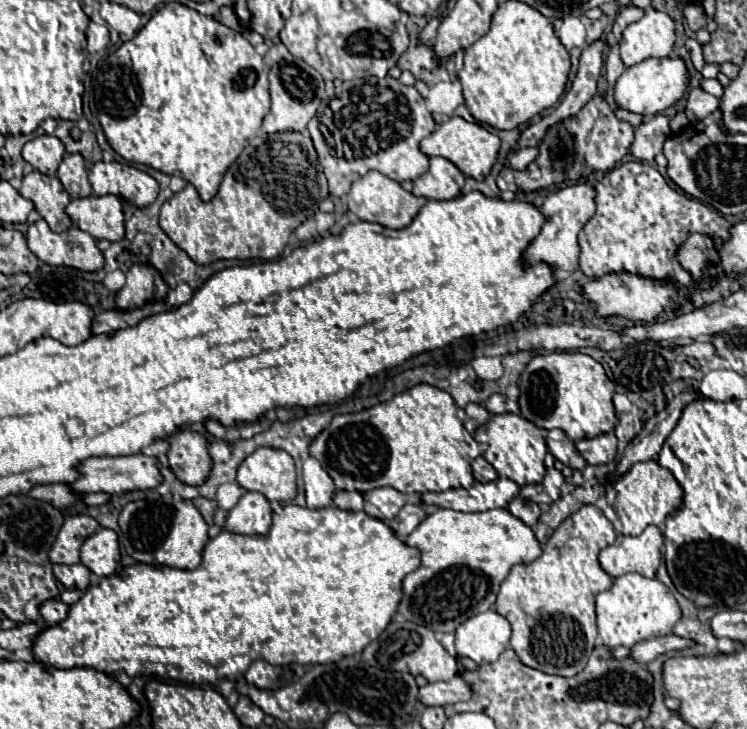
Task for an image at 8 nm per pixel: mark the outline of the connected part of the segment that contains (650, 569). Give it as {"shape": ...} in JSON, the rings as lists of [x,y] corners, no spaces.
{"shape":[[[649,525],[637,537],[617,535],[615,543],[599,553],[599,563],[611,577],[621,577],[631,571],[643,577],[655,577],[662,561],[663,546],[663,533],[657,525]]]}

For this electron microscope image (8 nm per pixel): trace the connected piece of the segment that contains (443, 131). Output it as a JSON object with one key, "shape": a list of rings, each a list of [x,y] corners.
{"shape":[[[451,117],[449,121],[441,123],[429,137],[425,137],[421,141],[421,151],[429,157],[433,157],[433,155],[445,157],[451,163],[455,163],[459,167],[459,171],[465,173],[467,177],[483,181],[489,175],[489,171],[497,159],[499,137],[489,133],[487,129],[483,129],[479,123],[467,123],[461,117]]]}

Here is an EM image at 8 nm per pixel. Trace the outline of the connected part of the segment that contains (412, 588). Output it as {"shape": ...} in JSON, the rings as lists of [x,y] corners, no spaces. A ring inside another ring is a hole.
{"shape":[[[435,509],[431,511],[417,529],[407,535],[405,543],[409,547],[419,549],[421,553],[421,567],[409,573],[403,579],[403,597],[399,603],[397,613],[413,623],[423,623],[431,627],[431,631],[455,631],[471,613],[481,613],[493,607],[501,581],[509,575],[513,565],[531,563],[541,555],[541,545],[535,539],[533,531],[515,519],[507,509],[491,509],[479,513],[459,513],[453,509]]]}

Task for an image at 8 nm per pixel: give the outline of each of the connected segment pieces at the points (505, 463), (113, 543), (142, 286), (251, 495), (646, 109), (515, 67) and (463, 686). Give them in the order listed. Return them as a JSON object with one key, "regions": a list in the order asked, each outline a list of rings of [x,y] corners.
{"regions":[[[[503,413],[503,415],[491,415],[491,419],[481,425],[475,433],[475,439],[479,443],[485,443],[487,449],[483,457],[497,469],[501,477],[507,477],[515,481],[517,485],[537,485],[545,477],[545,455],[547,455],[547,445],[543,439],[543,431],[535,427],[531,421],[513,415],[513,413]]],[[[99,529],[85,539],[81,547],[81,563],[89,567],[95,575],[107,577],[113,575],[119,563],[119,541],[117,533],[111,529]]],[[[133,263],[127,271],[127,283],[117,293],[117,309],[135,309],[141,307],[145,301],[163,299],[169,287],[161,279],[159,271],[147,263]]],[[[247,491],[229,511],[225,529],[241,535],[267,535],[271,527],[271,507],[265,495]]],[[[661,57],[661,59],[645,59],[633,67],[629,67],[615,85],[615,101],[619,107],[629,109],[633,113],[641,113],[645,117],[655,115],[673,103],[677,103],[689,87],[689,73],[685,61],[681,57]]],[[[505,1],[495,11],[489,31],[465,49],[459,81],[463,85],[465,107],[479,123],[487,123],[495,129],[515,129],[527,123],[531,117],[539,115],[543,109],[553,107],[557,103],[557,99],[565,91],[569,71],[569,53],[559,43],[559,37],[553,31],[553,23],[523,1]]],[[[455,675],[451,681],[437,681],[421,687],[419,699],[425,705],[449,705],[457,701],[467,701],[471,699],[471,687],[467,687],[467,681],[461,675]]]]}

